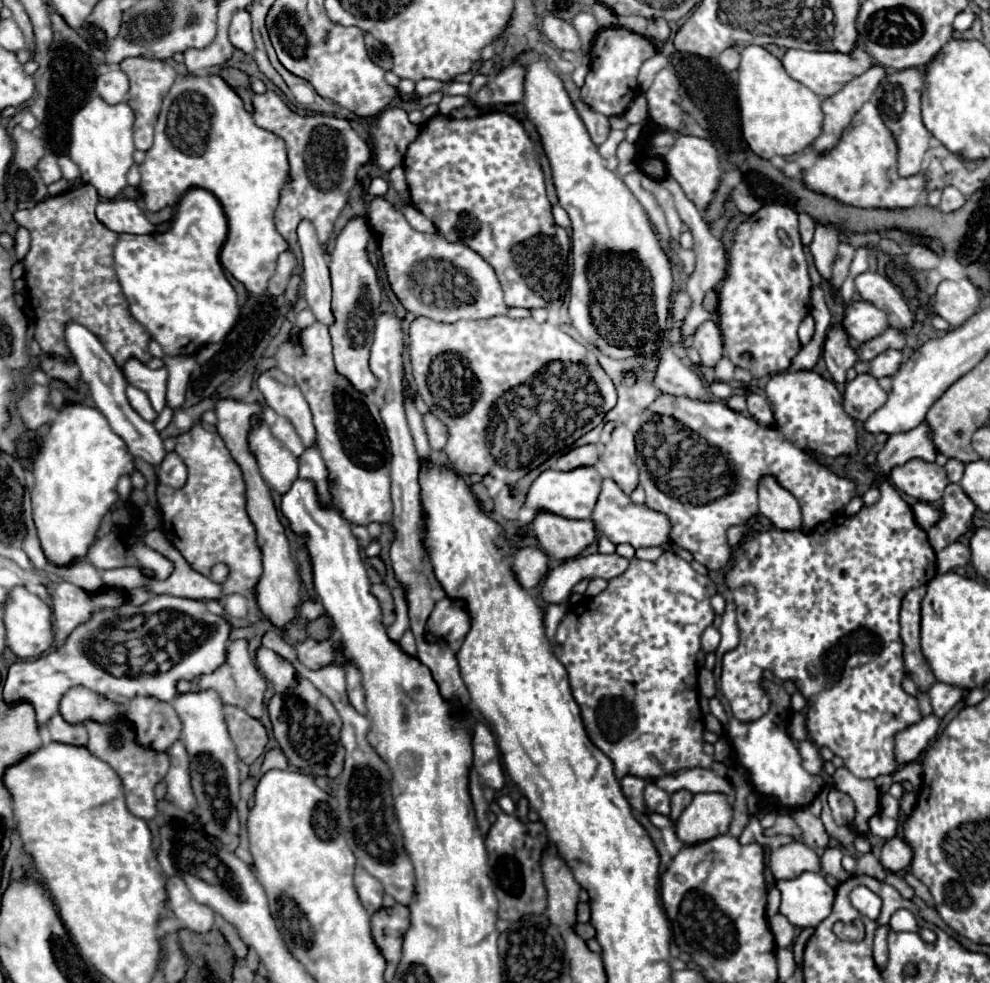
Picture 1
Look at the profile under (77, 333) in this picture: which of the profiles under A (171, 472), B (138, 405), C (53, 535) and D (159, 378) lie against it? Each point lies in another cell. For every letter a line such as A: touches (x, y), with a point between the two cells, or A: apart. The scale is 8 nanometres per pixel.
A: touches (161, 461)
B: touches (133, 408)
C: touches (115, 432)
D: touches (125, 376)

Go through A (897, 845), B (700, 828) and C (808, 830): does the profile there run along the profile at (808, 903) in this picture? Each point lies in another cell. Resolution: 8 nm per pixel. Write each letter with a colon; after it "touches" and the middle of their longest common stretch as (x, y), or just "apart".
A: apart
B: apart
C: apart

